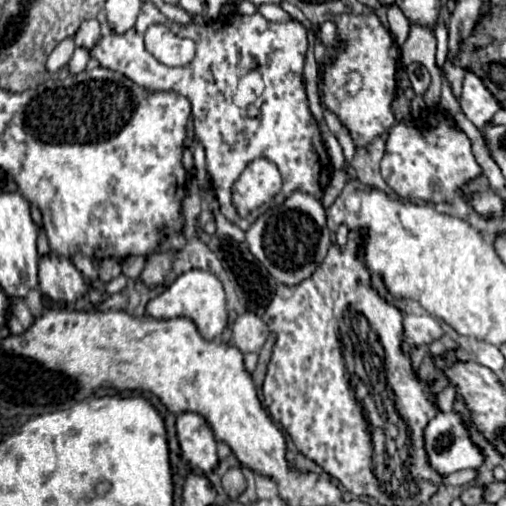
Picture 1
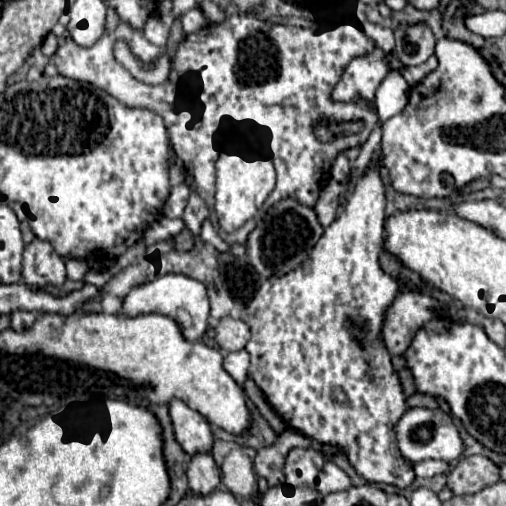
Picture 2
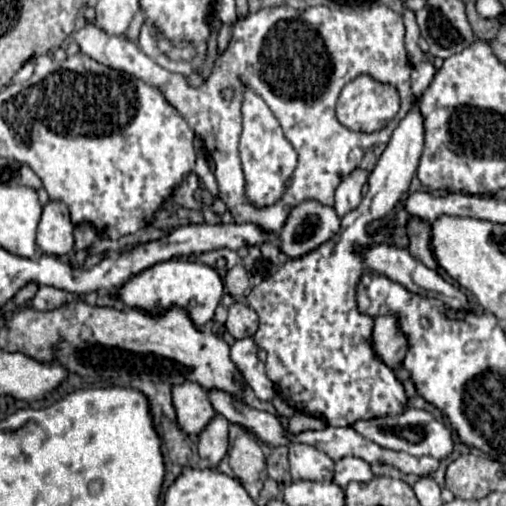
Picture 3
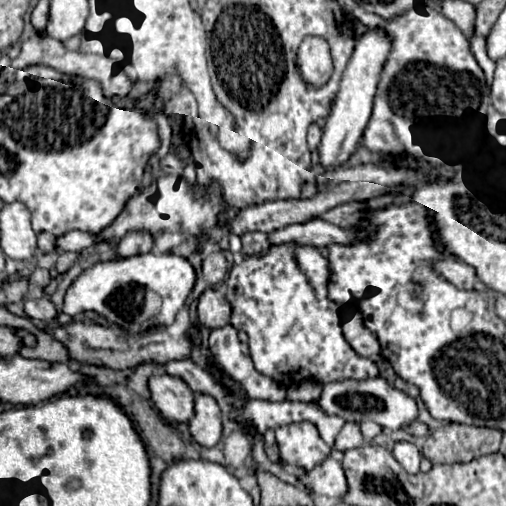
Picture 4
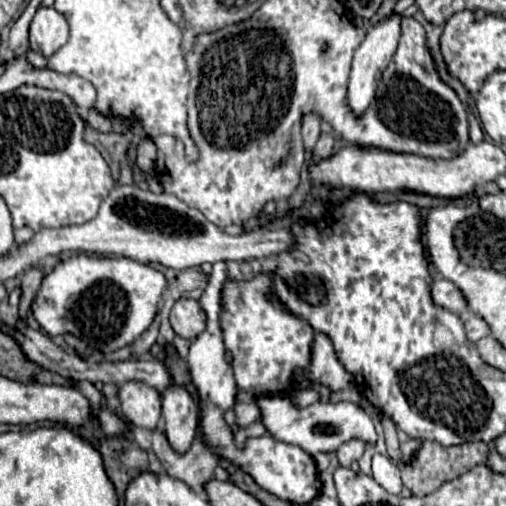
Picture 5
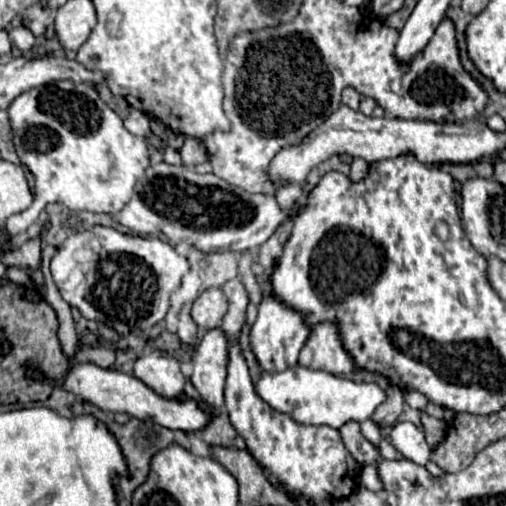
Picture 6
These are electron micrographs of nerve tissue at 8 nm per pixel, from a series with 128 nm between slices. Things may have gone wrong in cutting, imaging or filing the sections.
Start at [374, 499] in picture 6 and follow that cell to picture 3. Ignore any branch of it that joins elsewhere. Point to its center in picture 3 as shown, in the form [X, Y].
[314, 498]

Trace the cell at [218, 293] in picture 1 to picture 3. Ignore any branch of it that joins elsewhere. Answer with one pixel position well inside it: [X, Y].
[176, 283]

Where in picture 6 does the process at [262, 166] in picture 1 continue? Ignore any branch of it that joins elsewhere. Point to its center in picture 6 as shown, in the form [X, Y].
[153, 38]

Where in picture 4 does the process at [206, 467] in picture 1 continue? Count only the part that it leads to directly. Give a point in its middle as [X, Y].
[176, 402]

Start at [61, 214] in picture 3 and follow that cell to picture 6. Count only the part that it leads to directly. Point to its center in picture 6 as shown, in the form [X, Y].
[7, 184]

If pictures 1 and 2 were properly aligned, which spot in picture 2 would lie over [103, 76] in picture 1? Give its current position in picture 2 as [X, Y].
[77, 81]

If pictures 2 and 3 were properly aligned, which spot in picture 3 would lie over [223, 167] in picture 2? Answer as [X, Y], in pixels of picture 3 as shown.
[251, 156]

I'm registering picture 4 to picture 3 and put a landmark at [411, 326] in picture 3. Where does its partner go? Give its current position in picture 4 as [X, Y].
[398, 304]

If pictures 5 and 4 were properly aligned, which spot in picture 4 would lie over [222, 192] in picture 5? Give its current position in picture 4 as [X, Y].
[250, 171]

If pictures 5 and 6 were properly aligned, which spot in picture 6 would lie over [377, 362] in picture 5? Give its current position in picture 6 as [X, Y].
[409, 344]

